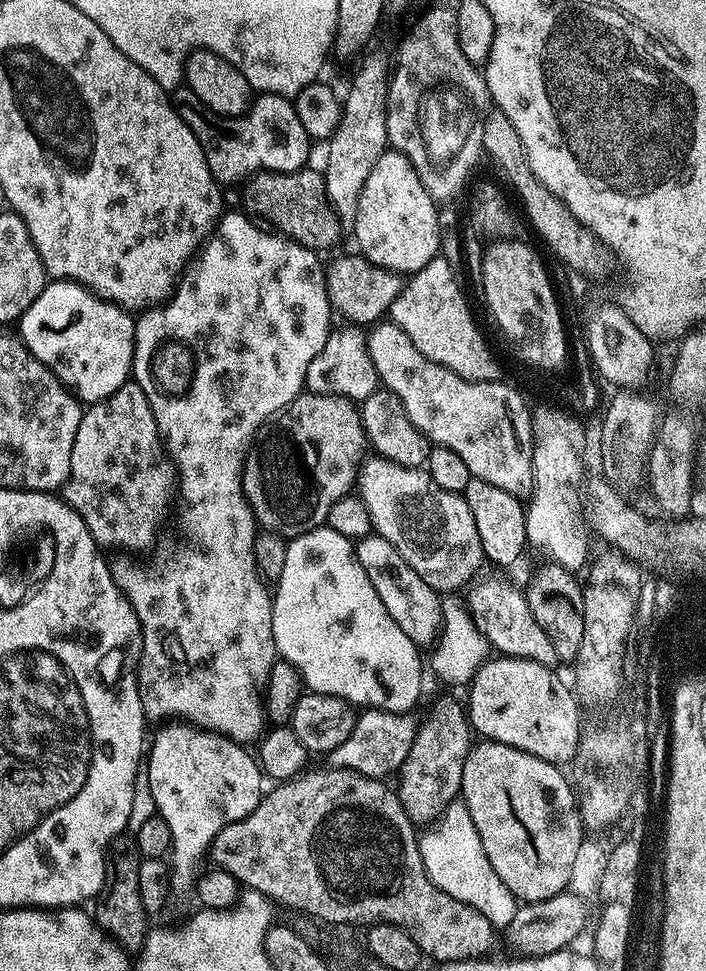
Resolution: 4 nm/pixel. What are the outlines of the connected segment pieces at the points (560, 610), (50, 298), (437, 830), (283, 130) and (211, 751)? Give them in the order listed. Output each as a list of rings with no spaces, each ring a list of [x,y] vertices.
[[[544,562],[540,569],[528,580],[528,588],[523,589],[526,602],[534,614],[535,621],[542,626],[554,646],[560,662],[575,661],[578,646],[582,646],[584,629],[584,589],[581,581],[576,581],[571,571],[555,562]]]
[[[52,280],[45,284],[42,294],[30,302],[30,306],[20,316],[18,335],[24,345],[50,371],[64,383],[64,387],[80,401],[81,405],[97,404],[99,400],[110,398],[118,386],[125,384],[132,376],[132,359],[136,341],[136,321],[131,311],[118,304],[111,304],[96,296],[88,288],[75,284],[73,280]]]
[[[453,802],[425,832],[428,833],[419,837],[420,853],[434,886],[446,890],[450,898],[474,906],[478,914],[492,923],[493,929],[507,928],[514,918],[518,901],[510,890],[506,890],[502,878],[494,874],[494,866],[490,866],[490,858],[486,858],[486,850],[482,850],[482,838],[478,838],[478,830],[474,830],[474,818],[470,818],[468,807],[462,802]]]
[[[187,86],[175,89],[170,99],[178,118],[182,118],[182,122],[186,122],[190,130],[194,130],[194,138],[198,138],[202,154],[206,154],[206,166],[210,166],[210,174],[221,186],[236,183],[239,185],[258,172],[296,172],[309,163],[310,137],[306,134],[306,126],[298,122],[295,103],[287,96],[257,95],[243,116],[217,116],[215,112],[205,108],[198,94],[194,94],[194,90],[190,90]]]
[[[168,722],[161,728],[164,729],[153,740],[151,737],[146,752],[150,792],[157,813],[170,826],[173,877],[177,881],[191,881],[197,871],[196,863],[203,856],[205,859],[213,838],[226,825],[246,818],[260,805],[262,769],[245,745],[217,732],[183,722]]]

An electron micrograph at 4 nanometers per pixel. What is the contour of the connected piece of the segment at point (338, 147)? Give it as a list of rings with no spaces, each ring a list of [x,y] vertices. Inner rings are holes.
[[[369,51],[363,57],[360,69],[348,88],[348,97],[342,100],[340,121],[334,134],[327,141],[328,157],[324,160],[322,175],[326,182],[326,194],[341,221],[355,221],[358,210],[358,198],[374,162],[389,147],[386,130],[386,110],[388,109],[388,82],[390,79],[390,56],[384,52]],[[368,56],[368,57],[367,57]]]

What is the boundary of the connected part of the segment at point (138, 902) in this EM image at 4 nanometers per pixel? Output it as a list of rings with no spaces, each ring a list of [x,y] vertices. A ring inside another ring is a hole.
[[[131,835],[117,836],[106,853],[106,872],[111,879],[113,876],[116,880],[124,881],[121,884],[105,883],[104,887],[100,889],[99,896],[94,900],[96,923],[129,954],[139,953],[140,947],[144,945],[144,940],[150,931],[149,917],[142,906],[142,894],[138,894],[138,882],[136,881],[141,859],[140,853],[136,850],[135,839]]]

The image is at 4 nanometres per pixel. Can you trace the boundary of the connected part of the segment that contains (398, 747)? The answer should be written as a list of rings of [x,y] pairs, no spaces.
[[[370,708],[361,711],[356,718],[356,725],[350,734],[350,738],[346,738],[346,742],[342,742],[342,746],[338,746],[330,753],[330,760],[337,768],[349,768],[363,776],[374,776],[377,778],[388,778],[388,775],[399,773],[402,762],[406,762],[406,754],[410,754],[410,746],[416,737],[416,729],[418,727],[417,717],[405,712],[387,712],[381,708]]]

